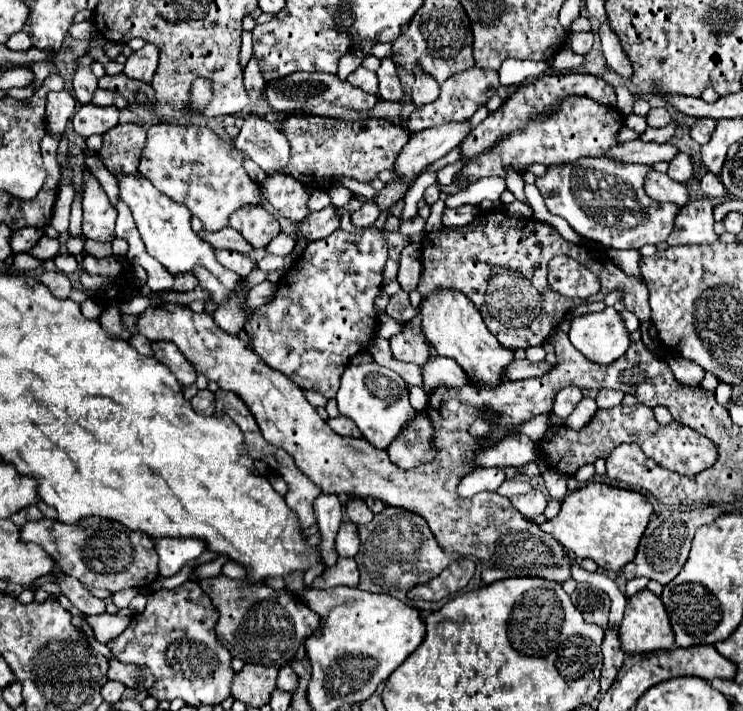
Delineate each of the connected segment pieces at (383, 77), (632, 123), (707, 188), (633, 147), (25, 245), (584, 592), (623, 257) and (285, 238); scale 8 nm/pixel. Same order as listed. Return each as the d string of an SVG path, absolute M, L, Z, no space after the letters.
M391 58L381 60L377 77L381 98L385 98L385 100L403 100L405 90L399 82L399 76L397 76L397 70L395 70L395 64L393 64Z
M629 114L629 116L625 118L625 126L627 126L627 128L631 128L631 130L637 130L639 134L643 134L643 132L645 132L645 128L647 128L647 122L645 122L645 118L643 118L643 116Z
M707 172L707 174L703 176L703 180L701 180L701 190L705 192L707 198L721 198L721 196L725 196L725 186L723 186L721 180L719 180L715 174L711 174L711 172Z
M635 138L633 142L611 146L603 156L613 158L617 162L653 166L655 162L661 162L661 160L669 162L677 152L679 150L671 144L655 144L655 142L645 142L641 138Z
M21 228L13 234L11 238L11 248L13 252L29 252L43 236L43 230L33 230L33 228Z
M581 582L577 584L577 590L571 594L571 602L573 606L577 606L577 610L581 610L585 622L607 628L611 600L605 592L593 588L591 584Z
M609 250L609 256L621 270L625 270L627 274L635 272L641 278L641 274L639 274L639 258L641 258L639 250Z
M281 232L281 234L267 246L267 250L269 250L271 254L277 254L277 256L287 256L287 254L293 250L293 246L295 246L295 238L293 238L291 234L287 234L287 232Z

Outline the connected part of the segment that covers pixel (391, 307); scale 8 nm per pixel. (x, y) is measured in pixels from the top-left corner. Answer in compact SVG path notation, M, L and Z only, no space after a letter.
M403 290L395 296L391 296L385 312L387 312L387 316L391 316L397 322L411 322L411 318L417 316L417 310L409 302L409 294Z

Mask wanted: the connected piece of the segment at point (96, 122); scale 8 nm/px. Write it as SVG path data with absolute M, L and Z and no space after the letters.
M83 104L73 116L73 128L83 138L91 134L105 134L119 124L119 110L115 106L99 108L95 104Z

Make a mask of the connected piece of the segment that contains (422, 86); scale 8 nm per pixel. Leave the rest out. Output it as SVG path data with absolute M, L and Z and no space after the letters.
M415 70L413 76L415 76L415 84L411 88L411 98L413 98L415 106L429 104L429 102L437 100L437 94L441 92L441 88L431 78L431 74L425 74L423 70Z

